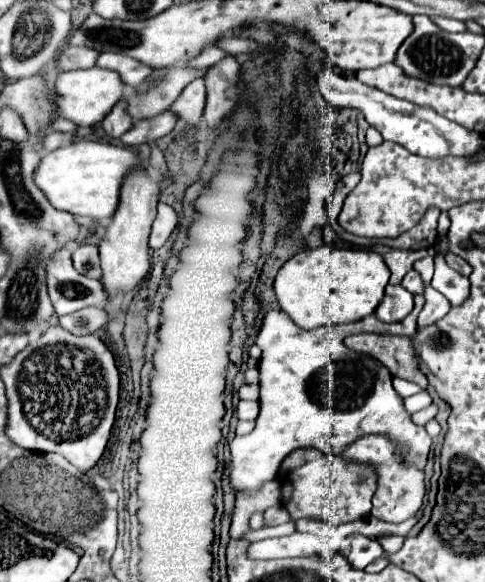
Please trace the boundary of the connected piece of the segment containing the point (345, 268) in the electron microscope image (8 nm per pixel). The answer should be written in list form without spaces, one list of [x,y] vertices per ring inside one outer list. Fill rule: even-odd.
[[[321,245],[293,255],[275,277],[275,295],[281,311],[285,311],[299,327],[315,329],[323,325],[355,323],[375,311],[389,283],[389,267],[375,251],[339,249]]]

